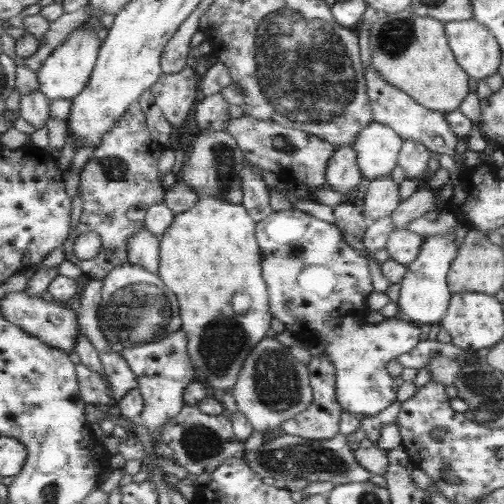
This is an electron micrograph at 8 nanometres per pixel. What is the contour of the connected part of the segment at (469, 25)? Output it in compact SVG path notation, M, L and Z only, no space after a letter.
M474 18L445 22L444 30L458 66L480 81L499 72L502 51L496 37Z

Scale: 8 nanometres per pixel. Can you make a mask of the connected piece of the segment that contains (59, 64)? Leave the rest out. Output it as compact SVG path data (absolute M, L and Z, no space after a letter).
M82 25L70 34L70 38L54 50L54 55L44 62L44 66L39 71L42 92L47 94L50 100L73 101L87 89L89 82L99 64L99 56L103 49L103 42L98 37L98 31L90 28L82 28Z

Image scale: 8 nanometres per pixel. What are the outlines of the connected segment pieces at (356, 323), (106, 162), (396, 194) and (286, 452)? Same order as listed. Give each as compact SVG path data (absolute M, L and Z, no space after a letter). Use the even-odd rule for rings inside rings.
M300 209L272 211L264 220L256 224L255 236L260 244L261 271L269 295L269 314L284 325L295 336L306 336L304 341L311 344L322 343L326 348L328 361L334 366L336 398L342 410L376 416L396 401L397 384L386 371L390 360L394 360L413 350L423 334L421 328L398 316L380 325L367 322L370 313L366 302L372 293L370 268L366 258L358 250L350 247L342 237L341 230L326 220L303 212Z
M136 103L118 122L118 126L106 134L104 144L95 149L90 160L81 172L81 195L83 214L75 234L63 246L66 258L76 264L91 279L104 281L116 266L130 263L130 241L138 234L145 221L134 221L128 218L128 208L132 206L156 206L166 203L167 190L162 185L160 160L166 154L167 145L152 137L148 113L142 104ZM86 232L98 232L104 242L102 252L94 260L84 260L78 256L74 247L76 237Z
M382 176L369 182L366 187L364 208L360 208L366 219L371 221L390 216L400 204L400 184L392 176Z
M284 434L266 438L264 444L256 451L241 450L241 455L248 461L248 466L261 477L269 476L275 480L285 479L287 482L303 478L310 482L333 482L337 485L357 483L370 480L373 475L356 461L354 447L347 442L347 436L336 434L331 440L310 440L294 435Z

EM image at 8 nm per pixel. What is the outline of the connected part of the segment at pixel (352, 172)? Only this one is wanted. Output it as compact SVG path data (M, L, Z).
M338 146L326 166L326 184L340 194L355 194L362 182L362 174L356 162L356 150L352 146Z

